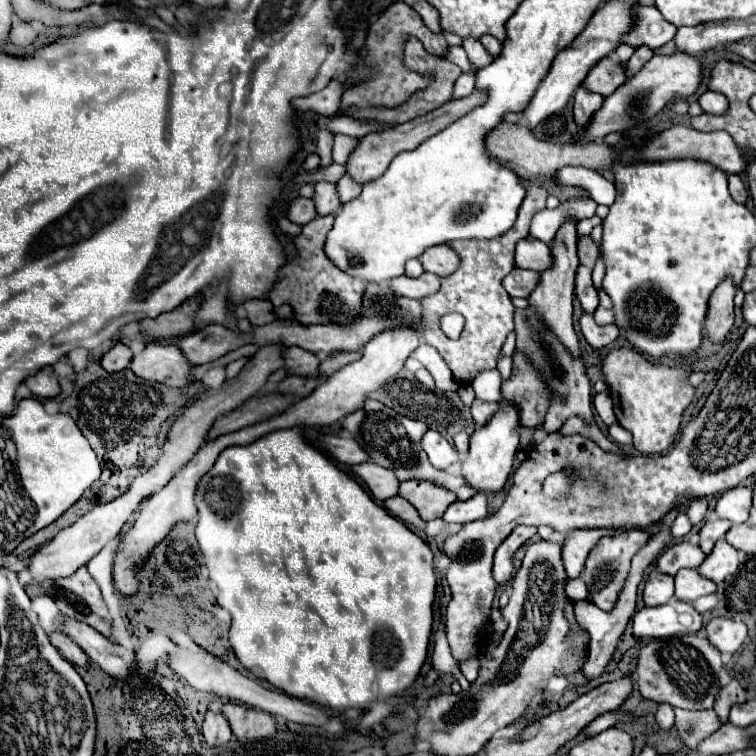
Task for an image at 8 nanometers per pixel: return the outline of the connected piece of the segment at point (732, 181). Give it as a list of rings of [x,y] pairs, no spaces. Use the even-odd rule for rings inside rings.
[[[727,174],[727,180],[729,180],[729,192],[731,192],[733,200],[745,204],[745,200],[747,200],[747,188],[745,188],[743,180],[737,174]]]

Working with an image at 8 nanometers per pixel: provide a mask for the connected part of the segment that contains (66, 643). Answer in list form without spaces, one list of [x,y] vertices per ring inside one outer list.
[[[49,632],[49,638],[51,638],[53,646],[57,646],[57,650],[63,654],[63,658],[69,660],[71,664],[75,664],[75,666],[79,666],[79,668],[91,666],[91,660],[89,660],[89,656],[85,654],[85,650],[79,648],[69,636],[65,636],[63,632]]]

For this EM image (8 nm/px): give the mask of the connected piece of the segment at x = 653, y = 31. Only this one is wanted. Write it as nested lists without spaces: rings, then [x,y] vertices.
[[[641,6],[641,10],[635,10],[635,22],[629,30],[629,34],[625,34],[623,42],[631,44],[633,48],[639,46],[649,46],[649,48],[659,48],[663,44],[667,44],[669,40],[673,40],[677,28],[667,22],[655,6]]]

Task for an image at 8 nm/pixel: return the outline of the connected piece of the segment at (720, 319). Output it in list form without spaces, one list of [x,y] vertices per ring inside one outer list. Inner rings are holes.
[[[731,280],[721,282],[713,296],[709,298],[709,312],[705,320],[705,334],[713,344],[719,344],[725,340],[733,326],[733,296],[735,286]]]

